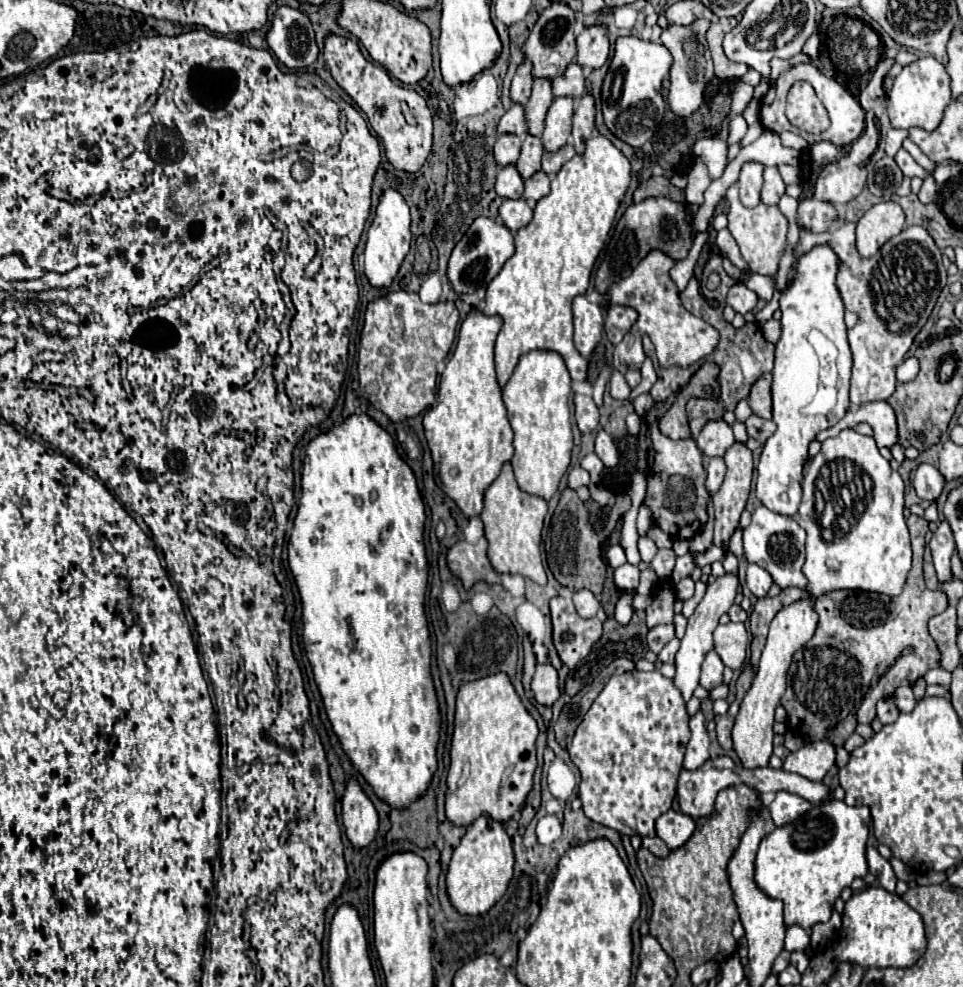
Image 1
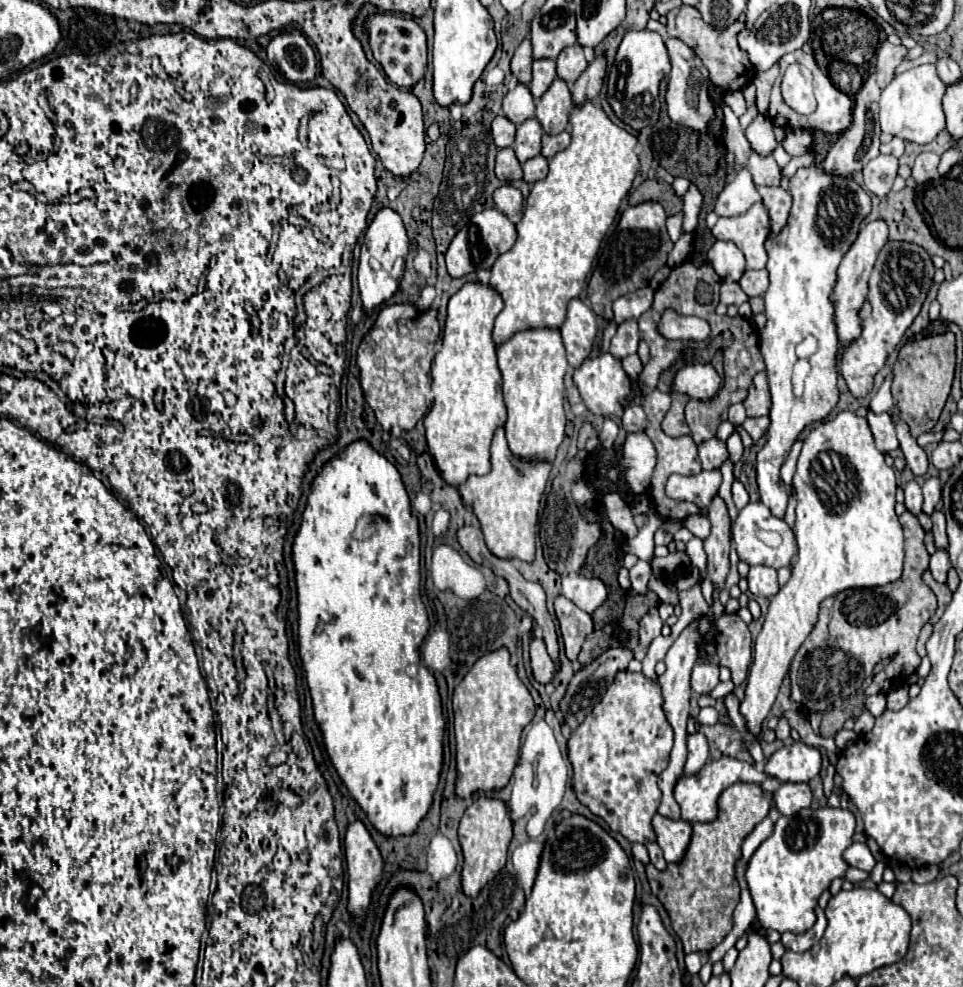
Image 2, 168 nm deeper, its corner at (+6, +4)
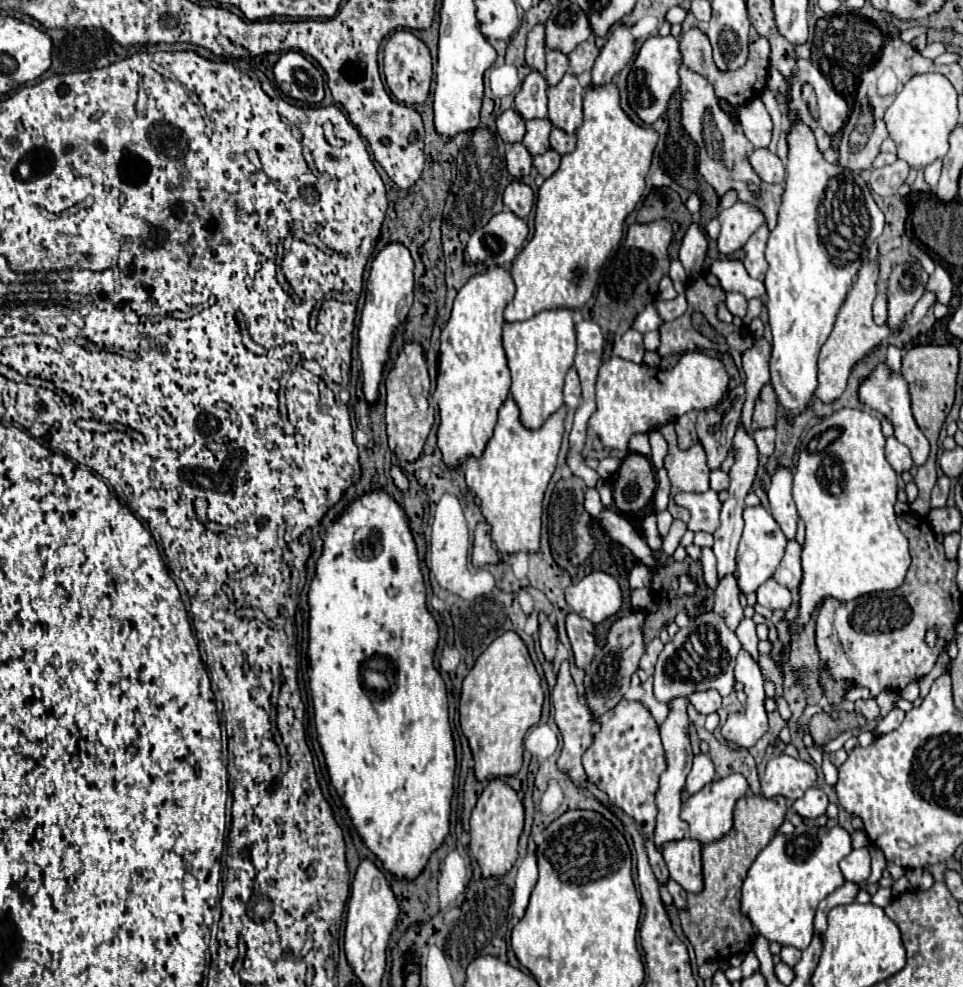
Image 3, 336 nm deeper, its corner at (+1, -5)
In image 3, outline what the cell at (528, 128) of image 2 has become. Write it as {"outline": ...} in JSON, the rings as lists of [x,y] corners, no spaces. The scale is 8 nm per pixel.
{"outline":[[[531,119],[527,121],[527,133],[523,137],[523,145],[527,151],[535,157],[545,151],[549,151],[549,131],[551,131],[549,119]]]}

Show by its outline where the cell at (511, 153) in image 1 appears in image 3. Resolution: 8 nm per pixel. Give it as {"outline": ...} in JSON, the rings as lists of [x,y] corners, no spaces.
{"outline":[[[509,109],[497,119],[497,133],[505,143],[519,143],[525,135],[525,121],[515,109]]]}

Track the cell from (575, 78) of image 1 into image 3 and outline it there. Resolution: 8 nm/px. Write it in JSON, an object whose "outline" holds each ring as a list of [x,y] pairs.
{"outline":[[[591,35],[585,43],[581,43],[581,45],[577,45],[567,57],[569,57],[569,71],[573,73],[573,75],[581,75],[581,73],[585,73],[585,71],[591,71],[591,67],[593,67],[593,63],[595,63],[595,59],[597,59],[597,55],[599,55],[599,49],[595,47],[595,37]]]}

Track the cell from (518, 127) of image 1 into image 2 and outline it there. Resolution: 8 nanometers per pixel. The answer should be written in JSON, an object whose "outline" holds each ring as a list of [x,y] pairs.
{"outline":[[[518,84],[504,96],[504,116],[514,124],[522,124],[536,114],[536,100],[526,84]]]}

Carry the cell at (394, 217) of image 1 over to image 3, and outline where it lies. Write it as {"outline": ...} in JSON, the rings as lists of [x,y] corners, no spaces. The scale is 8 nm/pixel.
{"outline":[[[387,243],[371,263],[367,281],[365,307],[359,325],[359,357],[363,369],[363,393],[369,403],[377,401],[377,389],[383,373],[383,365],[389,355],[389,345],[397,325],[407,317],[413,303],[413,259],[403,243]]]}

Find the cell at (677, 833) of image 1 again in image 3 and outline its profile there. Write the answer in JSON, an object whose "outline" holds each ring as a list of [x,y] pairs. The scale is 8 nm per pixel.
{"outline":[[[679,839],[661,847],[671,879],[675,879],[685,891],[699,893],[703,889],[701,873],[701,843],[695,839]]]}

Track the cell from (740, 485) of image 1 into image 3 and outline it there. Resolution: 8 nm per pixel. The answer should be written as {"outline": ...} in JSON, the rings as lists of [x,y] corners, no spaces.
{"outline":[[[725,575],[725,579],[719,579],[715,587],[715,605],[713,611],[723,615],[727,627],[735,631],[739,621],[743,619],[743,607],[739,603],[739,587],[733,575]]]}

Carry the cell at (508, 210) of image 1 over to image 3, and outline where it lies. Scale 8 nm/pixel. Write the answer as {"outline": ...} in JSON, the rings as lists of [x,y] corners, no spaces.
{"outline":[[[513,181],[505,193],[503,193],[503,203],[521,219],[525,219],[533,207],[533,191],[521,181]]]}

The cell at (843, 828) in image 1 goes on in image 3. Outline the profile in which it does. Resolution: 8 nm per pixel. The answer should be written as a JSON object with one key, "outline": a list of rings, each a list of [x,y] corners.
{"outline":[[[801,819],[795,821],[793,825],[795,825],[795,831],[793,831],[791,835],[775,835],[775,837],[769,841],[769,845],[757,855],[757,859],[755,859],[755,863],[751,865],[751,869],[749,869],[749,873],[747,873],[747,879],[745,879],[745,883],[743,883],[741,907],[743,907],[743,913],[751,919],[753,927],[755,927],[767,941],[777,941],[777,943],[781,943],[781,945],[793,945],[793,947],[797,947],[797,949],[803,951],[803,949],[809,947],[809,943],[811,943],[811,939],[813,939],[813,917],[815,917],[815,911],[817,911],[819,901],[825,899],[827,895],[831,895],[837,887],[841,887],[841,883],[845,883],[843,873],[841,873],[841,869],[839,869],[839,861],[841,861],[843,857],[847,857],[853,847],[851,847],[851,835],[849,835],[841,825],[835,825],[835,827],[831,827],[831,829],[827,829],[827,827],[809,827],[809,825],[805,825]]]}

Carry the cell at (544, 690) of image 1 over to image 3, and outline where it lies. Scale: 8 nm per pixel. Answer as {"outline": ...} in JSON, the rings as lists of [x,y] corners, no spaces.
{"outline":[[[541,619],[539,623],[539,645],[541,651],[545,655],[545,661],[553,661],[555,651],[557,651],[557,631],[555,627],[549,623],[549,619]]]}

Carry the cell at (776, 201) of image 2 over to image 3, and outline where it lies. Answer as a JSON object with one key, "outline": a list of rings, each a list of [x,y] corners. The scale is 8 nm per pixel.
{"outline":[[[681,65],[679,67],[679,77],[681,77],[681,125],[687,131],[687,135],[697,143],[699,147],[699,173],[707,183],[715,187],[719,195],[723,195],[727,189],[737,189],[739,199],[757,205],[767,219],[767,227],[773,229],[777,225],[777,215],[781,207],[781,195],[783,195],[783,185],[765,185],[759,183],[761,179],[753,173],[749,161],[745,159],[745,153],[749,151],[751,143],[743,133],[735,131],[734,124],[719,107],[719,99],[713,91],[713,85],[697,75],[695,71],[689,71],[689,67]]]}

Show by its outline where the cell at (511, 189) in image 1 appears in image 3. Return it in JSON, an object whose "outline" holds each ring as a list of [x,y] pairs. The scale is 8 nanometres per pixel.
{"outline":[[[515,143],[515,145],[509,147],[509,151],[507,151],[507,171],[517,181],[529,177],[529,173],[531,173],[531,155],[527,153],[527,149],[521,143]]]}

